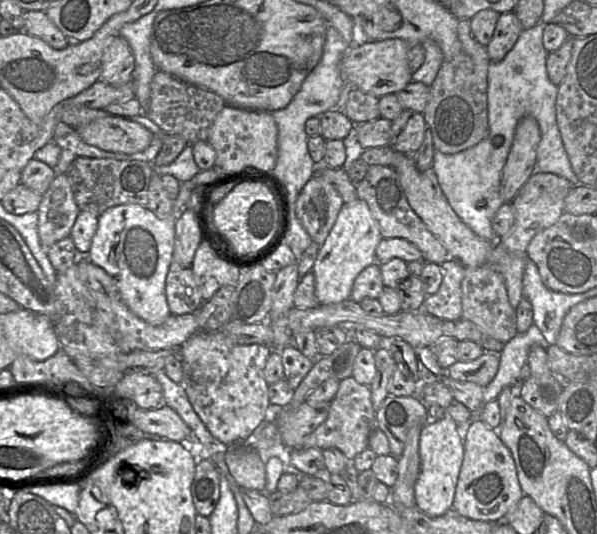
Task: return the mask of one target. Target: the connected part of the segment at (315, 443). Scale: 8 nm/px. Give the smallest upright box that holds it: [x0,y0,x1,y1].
[302,376,376,460]

